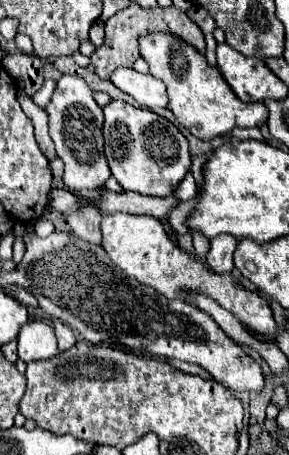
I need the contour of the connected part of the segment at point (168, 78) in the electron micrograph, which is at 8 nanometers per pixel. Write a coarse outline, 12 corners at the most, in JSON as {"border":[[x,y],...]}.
{"border":[[172,34],[140,38],[148,72],[192,136],[266,124],[220,70]]}

